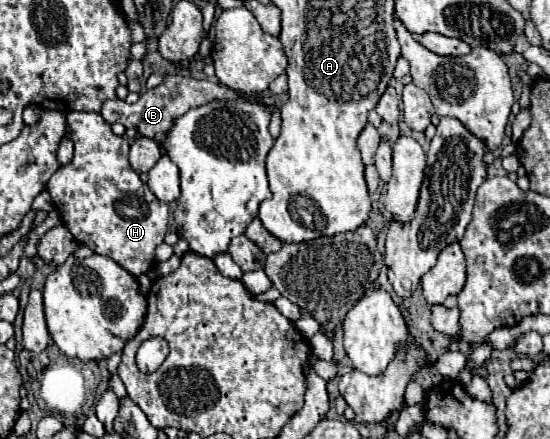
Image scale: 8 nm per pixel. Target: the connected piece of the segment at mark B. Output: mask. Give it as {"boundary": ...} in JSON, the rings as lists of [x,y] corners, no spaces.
{"boundary":[[[176,73],[176,75],[166,75],[164,81],[158,87],[144,91],[134,105],[128,105],[126,101],[120,101],[120,99],[104,103],[100,115],[110,125],[112,123],[122,123],[126,129],[136,129],[138,135],[148,137],[148,139],[156,141],[158,145],[162,145],[166,135],[172,131],[174,121],[180,115],[184,115],[190,107],[200,107],[200,105],[206,105],[208,101],[214,101],[214,99],[238,99],[238,97],[240,95],[236,91],[232,91],[232,89],[228,89],[220,83],[198,81],[198,79],[192,79],[190,75]]]}

